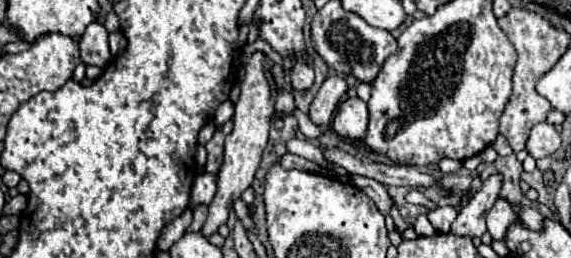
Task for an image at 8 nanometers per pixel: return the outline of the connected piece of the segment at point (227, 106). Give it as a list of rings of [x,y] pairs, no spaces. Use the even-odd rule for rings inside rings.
[[[224,101],[224,103],[218,107],[216,115],[214,115],[216,127],[222,127],[226,121],[232,119],[232,115],[234,115],[234,103],[232,103],[232,101]]]

